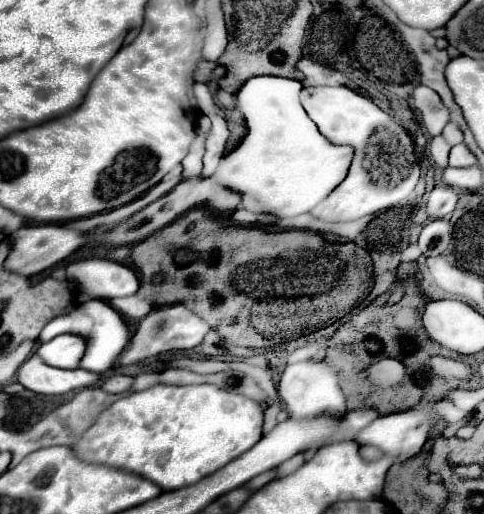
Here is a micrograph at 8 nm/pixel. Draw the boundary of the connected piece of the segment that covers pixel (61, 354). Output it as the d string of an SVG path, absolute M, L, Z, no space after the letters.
M61 334L45 344L39 344L37 354L49 366L69 370L79 368L79 360L85 354L85 340L75 334Z

